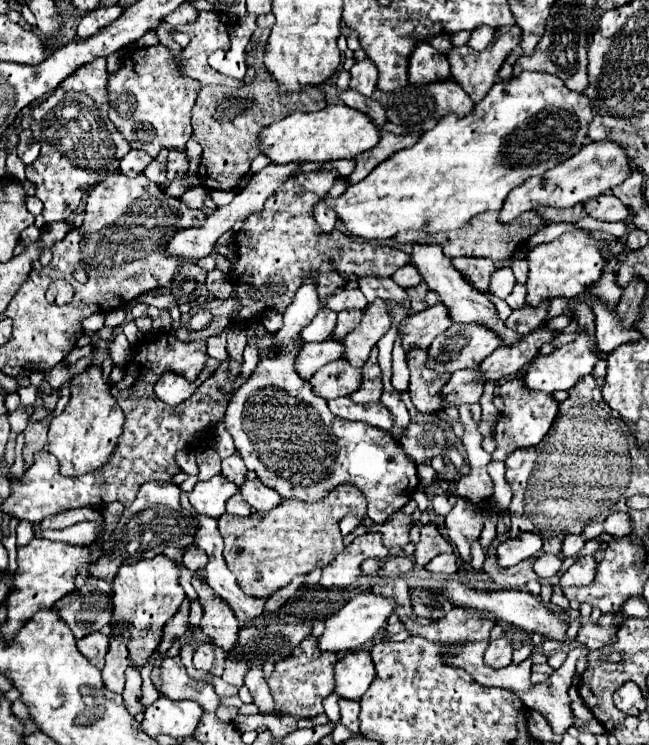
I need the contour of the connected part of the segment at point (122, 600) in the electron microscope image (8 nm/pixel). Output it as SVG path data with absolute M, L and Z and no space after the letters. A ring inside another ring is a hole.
M160 554L152 560L124 564L112 582L112 590L112 624L130 624L128 658L134 668L144 668L148 658L162 642L162 630L166 622L178 612L186 596L178 584L178 562Z

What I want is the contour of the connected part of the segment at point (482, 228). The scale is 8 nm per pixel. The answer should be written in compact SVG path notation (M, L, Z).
M484 212L476 216L470 224L450 230L450 232L438 232L438 234L428 234L428 232L400 232L394 236L398 244L440 244L444 250L444 256L448 258L458 258L458 256L482 256L482 258L492 258L492 260L504 260L510 258L510 254L526 242L538 228L542 228L544 220L536 216L536 212L526 212L524 216L518 216L512 224L498 224L494 212Z

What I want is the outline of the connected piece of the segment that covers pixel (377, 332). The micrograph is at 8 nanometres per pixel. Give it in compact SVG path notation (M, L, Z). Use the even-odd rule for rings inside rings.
M374 300L366 308L354 332L346 334L340 340L340 344L344 344L342 358L346 358L354 368L362 368L366 358L370 356L370 350L390 330L390 326L392 326L392 316L388 312L388 304L384 300Z

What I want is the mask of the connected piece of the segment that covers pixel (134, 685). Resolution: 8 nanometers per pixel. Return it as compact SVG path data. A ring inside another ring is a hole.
M128 668L126 672L126 690L124 690L124 704L126 710L136 716L140 712L144 712L144 706L140 704L140 692L142 692L142 678L140 672L136 672L134 668Z

